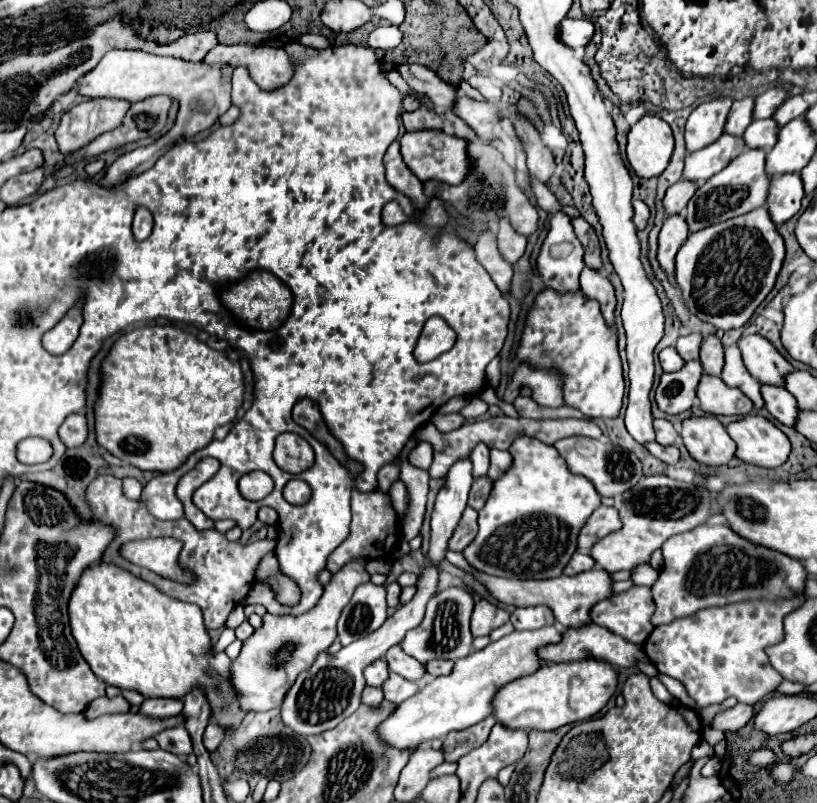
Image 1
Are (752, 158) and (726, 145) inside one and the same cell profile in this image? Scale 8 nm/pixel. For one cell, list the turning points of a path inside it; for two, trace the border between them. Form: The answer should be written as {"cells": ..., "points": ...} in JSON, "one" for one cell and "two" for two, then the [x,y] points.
{"cells":"two","points":[[699,186],[706,183],[716,173],[722,171],[724,167],[727,167],[730,161],[733,161],[740,153],[745,151],[745,148]]}

